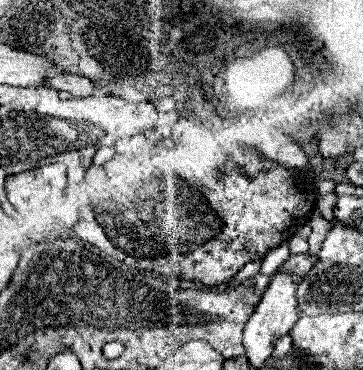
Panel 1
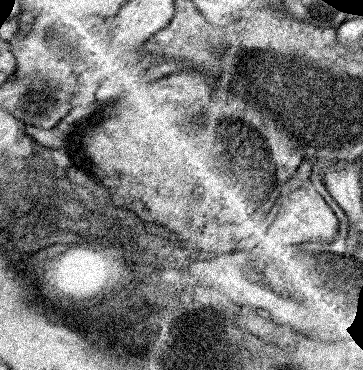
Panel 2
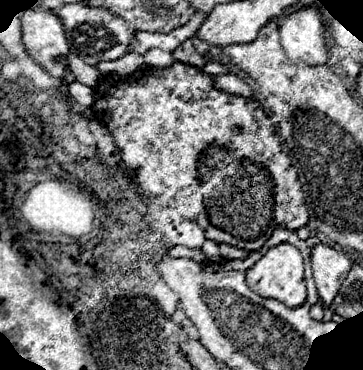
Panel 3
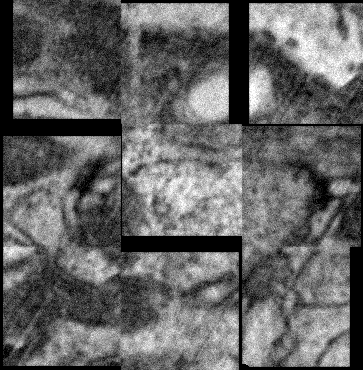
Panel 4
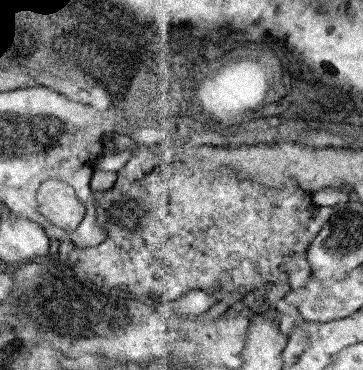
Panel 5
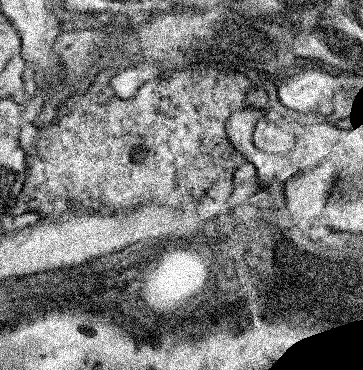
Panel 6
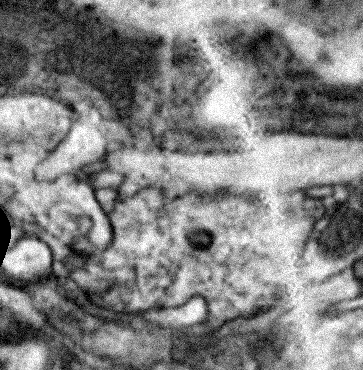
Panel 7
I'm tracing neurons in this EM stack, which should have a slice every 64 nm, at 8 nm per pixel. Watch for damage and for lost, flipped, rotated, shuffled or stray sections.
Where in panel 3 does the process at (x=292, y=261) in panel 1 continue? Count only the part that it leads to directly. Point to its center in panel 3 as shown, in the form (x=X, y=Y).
(x=185, y=52)

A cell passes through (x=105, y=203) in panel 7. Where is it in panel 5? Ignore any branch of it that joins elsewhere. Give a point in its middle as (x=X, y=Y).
(x=102, y=180)

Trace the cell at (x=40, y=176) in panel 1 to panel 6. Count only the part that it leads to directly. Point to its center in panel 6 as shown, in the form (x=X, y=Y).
(x=273, y=140)

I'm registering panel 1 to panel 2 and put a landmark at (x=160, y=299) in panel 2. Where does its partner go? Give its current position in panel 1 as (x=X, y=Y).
(x=168, y=79)

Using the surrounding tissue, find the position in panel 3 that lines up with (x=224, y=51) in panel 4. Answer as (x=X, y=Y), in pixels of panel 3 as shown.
(x=27, y=239)

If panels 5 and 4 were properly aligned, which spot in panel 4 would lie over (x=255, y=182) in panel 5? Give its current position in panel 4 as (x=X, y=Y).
(x=267, y=173)

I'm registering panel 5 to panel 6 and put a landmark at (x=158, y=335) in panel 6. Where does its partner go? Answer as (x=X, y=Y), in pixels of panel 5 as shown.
(x=262, y=43)

